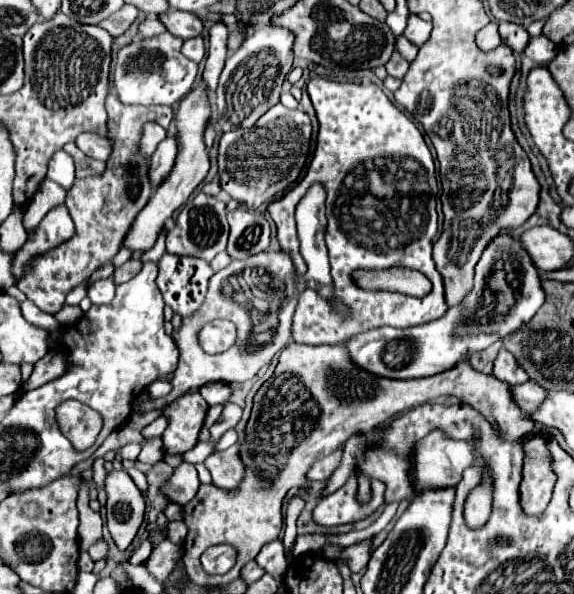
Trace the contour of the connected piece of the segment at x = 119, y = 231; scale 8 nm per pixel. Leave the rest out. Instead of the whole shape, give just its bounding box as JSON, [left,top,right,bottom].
[18,93,174,315]

